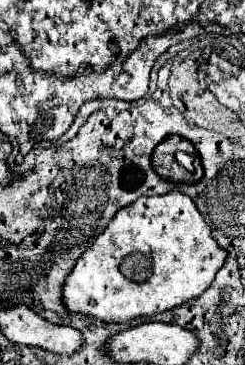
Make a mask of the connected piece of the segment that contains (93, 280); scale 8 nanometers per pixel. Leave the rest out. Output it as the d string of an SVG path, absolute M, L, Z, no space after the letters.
M171 191L155 197L139 197L131 205L123 207L95 243L77 259L63 283L63 305L71 313L91 315L105 323L121 323L135 317L155 315L199 297L211 285L227 255L229 253L213 239L211 229L189 195Z

